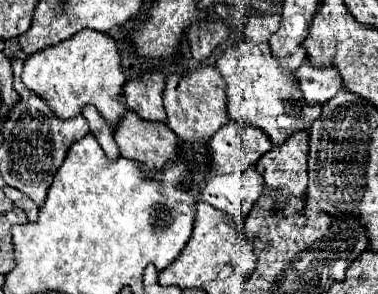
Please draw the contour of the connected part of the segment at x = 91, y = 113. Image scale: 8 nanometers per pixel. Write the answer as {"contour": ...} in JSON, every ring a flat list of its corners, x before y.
{"contour":[[89,104,83,106,81,114,87,118,89,128,91,128,91,134,95,134,95,138,97,138,97,142,101,144,101,148,105,150,105,154,107,154,111,160,115,160,115,158,119,156,119,148,117,148,117,144,115,144,115,140,113,140,113,130,111,130,111,126,103,120,103,116,99,116,97,108,91,108]]}

